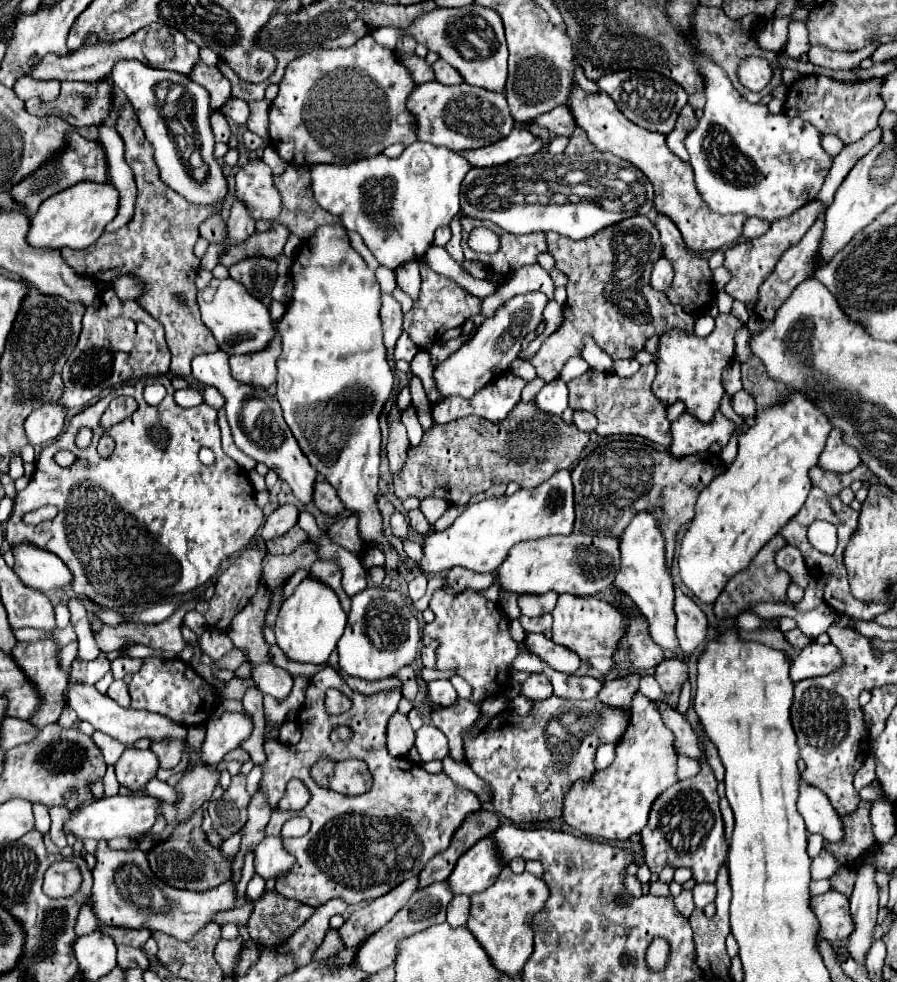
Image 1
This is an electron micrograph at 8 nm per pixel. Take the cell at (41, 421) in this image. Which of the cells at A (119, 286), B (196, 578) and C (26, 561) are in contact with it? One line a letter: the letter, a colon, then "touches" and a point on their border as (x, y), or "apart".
A: apart
B: touches (56, 437)
C: apart

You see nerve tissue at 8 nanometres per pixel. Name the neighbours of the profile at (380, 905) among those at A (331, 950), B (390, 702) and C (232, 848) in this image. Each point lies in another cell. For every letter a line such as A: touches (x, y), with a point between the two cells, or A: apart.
A: touches (341, 938)
B: touches (390, 890)
C: apart

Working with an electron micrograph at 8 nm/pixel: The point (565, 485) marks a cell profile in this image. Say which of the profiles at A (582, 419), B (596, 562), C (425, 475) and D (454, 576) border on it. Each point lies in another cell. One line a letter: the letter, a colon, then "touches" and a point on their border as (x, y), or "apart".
A: apart
B: touches (529, 539)
C: touches (545, 479)
D: touches (465, 569)

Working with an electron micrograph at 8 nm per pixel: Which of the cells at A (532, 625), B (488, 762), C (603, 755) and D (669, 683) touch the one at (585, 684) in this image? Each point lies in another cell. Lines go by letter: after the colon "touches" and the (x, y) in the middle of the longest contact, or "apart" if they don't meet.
A: apart
B: touches (573, 699)
C: apart
D: apart

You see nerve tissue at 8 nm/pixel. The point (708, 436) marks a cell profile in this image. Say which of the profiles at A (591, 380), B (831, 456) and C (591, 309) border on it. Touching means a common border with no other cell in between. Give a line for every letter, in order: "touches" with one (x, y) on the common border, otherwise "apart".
A: touches (670, 435)
B: apart
C: apart

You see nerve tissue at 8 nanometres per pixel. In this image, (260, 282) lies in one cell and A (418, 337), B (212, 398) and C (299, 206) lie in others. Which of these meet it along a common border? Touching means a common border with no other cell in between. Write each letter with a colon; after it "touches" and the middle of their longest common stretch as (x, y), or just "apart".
A: apart
B: apart
C: apart

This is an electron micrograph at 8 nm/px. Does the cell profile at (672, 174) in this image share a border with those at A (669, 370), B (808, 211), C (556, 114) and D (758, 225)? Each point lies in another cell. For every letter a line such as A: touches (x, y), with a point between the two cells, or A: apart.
A: apart
B: touches (733, 243)
C: touches (571, 114)
D: touches (743, 227)

